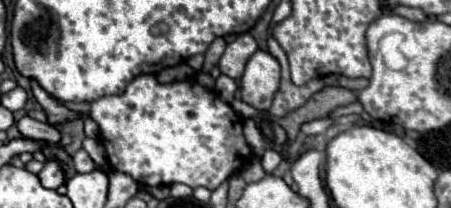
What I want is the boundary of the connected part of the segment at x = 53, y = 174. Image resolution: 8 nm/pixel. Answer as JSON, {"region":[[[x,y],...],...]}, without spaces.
{"region":[[[46,162],[44,170],[38,174],[42,186],[50,188],[50,190],[58,190],[60,184],[64,184],[64,174],[58,162]]]}

